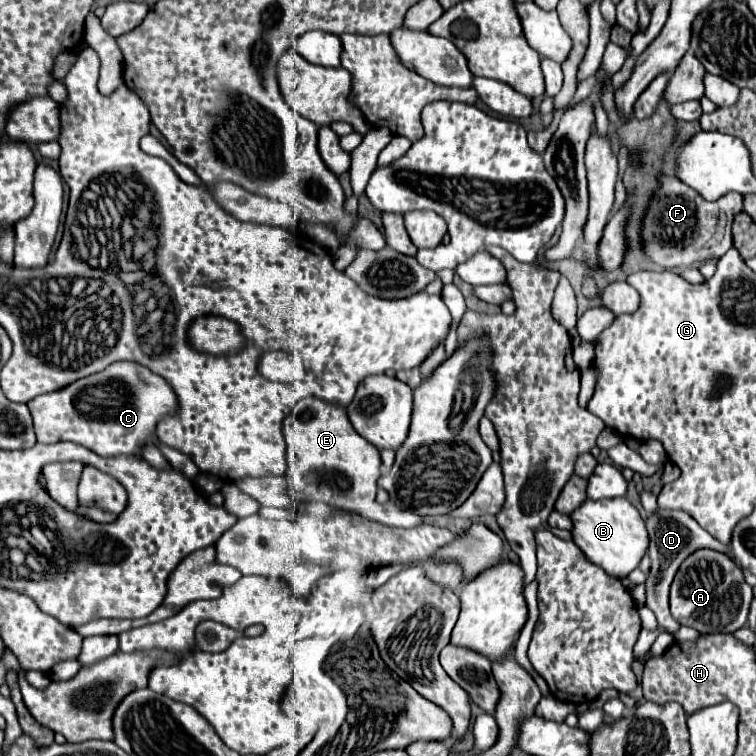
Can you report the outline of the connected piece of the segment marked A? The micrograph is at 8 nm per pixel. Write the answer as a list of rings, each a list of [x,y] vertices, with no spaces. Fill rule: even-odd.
[[[698,550],[686,558],[670,588],[670,612],[680,624],[686,624],[700,634],[732,634],[746,624],[752,588],[744,582],[742,570],[726,554],[714,550]]]

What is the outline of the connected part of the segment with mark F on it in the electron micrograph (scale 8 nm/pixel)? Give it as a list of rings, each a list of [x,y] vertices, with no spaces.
[[[662,174],[658,176],[658,188],[652,192],[646,214],[642,218],[642,250],[648,260],[666,270],[720,258],[732,248],[732,218],[740,210],[742,194],[738,192],[728,192],[716,202],[708,202],[676,176]]]

